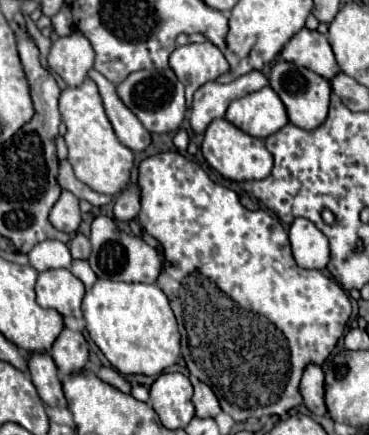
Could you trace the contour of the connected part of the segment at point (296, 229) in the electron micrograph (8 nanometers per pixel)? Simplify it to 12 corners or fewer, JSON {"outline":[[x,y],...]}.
{"outline":[[309,221],[289,225],[293,259],[303,269],[325,269],[327,237]]}

